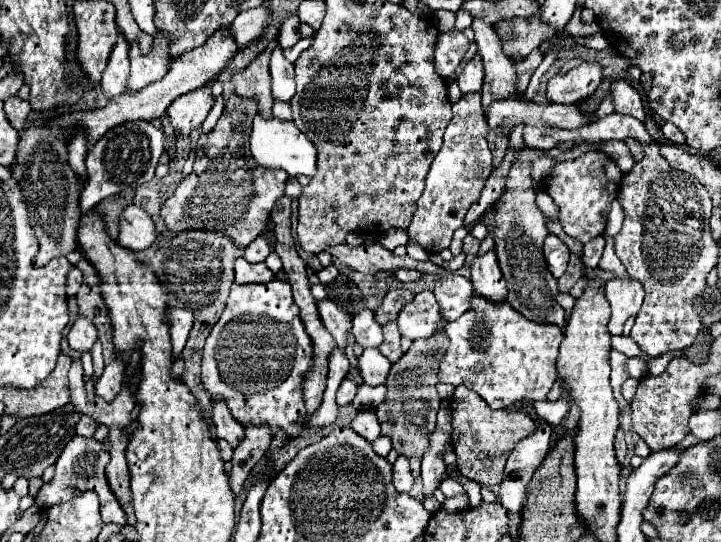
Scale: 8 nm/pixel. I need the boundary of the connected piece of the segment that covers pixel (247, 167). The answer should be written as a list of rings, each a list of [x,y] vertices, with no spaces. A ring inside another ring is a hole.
[[[230,96],[224,114],[210,132],[204,148],[194,160],[194,170],[180,182],[174,196],[170,196],[160,214],[172,234],[182,230],[216,230],[228,234],[238,246],[246,248],[266,228],[274,202],[284,196],[288,174],[284,170],[260,168],[252,160],[248,148],[248,132],[258,112],[254,100]]]

